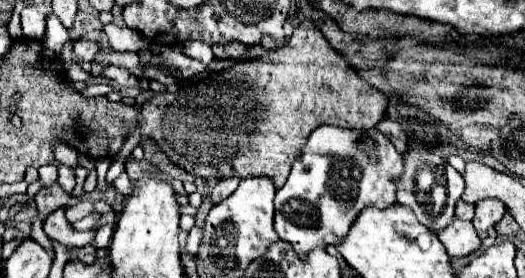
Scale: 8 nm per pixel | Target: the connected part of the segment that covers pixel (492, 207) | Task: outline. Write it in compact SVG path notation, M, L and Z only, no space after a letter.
M484 199L480 203L476 203L476 215L472 219L476 233L480 235L480 239L484 239L488 235L488 229L492 229L502 215L506 213L504 203L500 203L500 199Z

